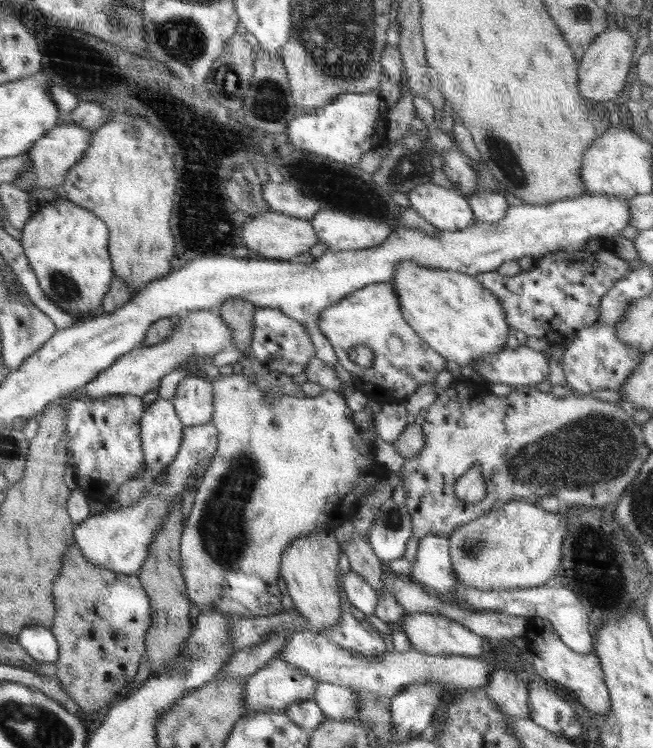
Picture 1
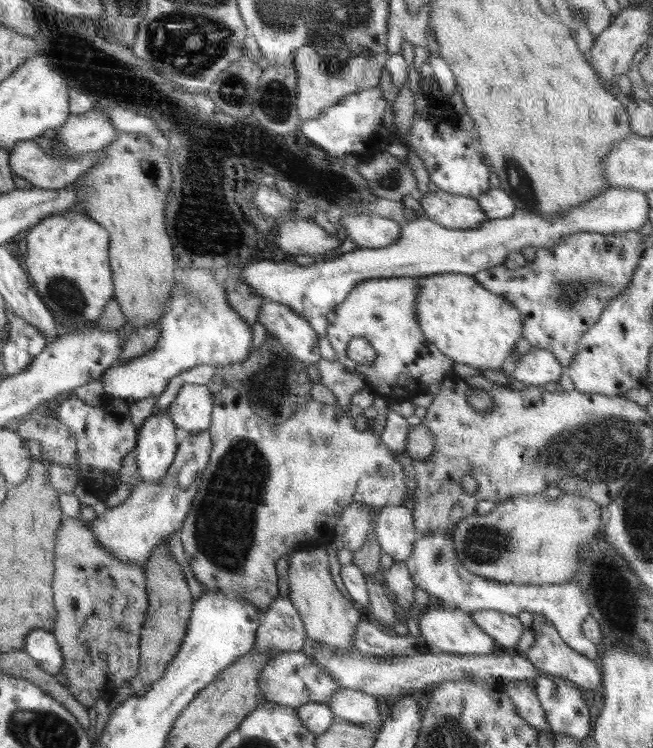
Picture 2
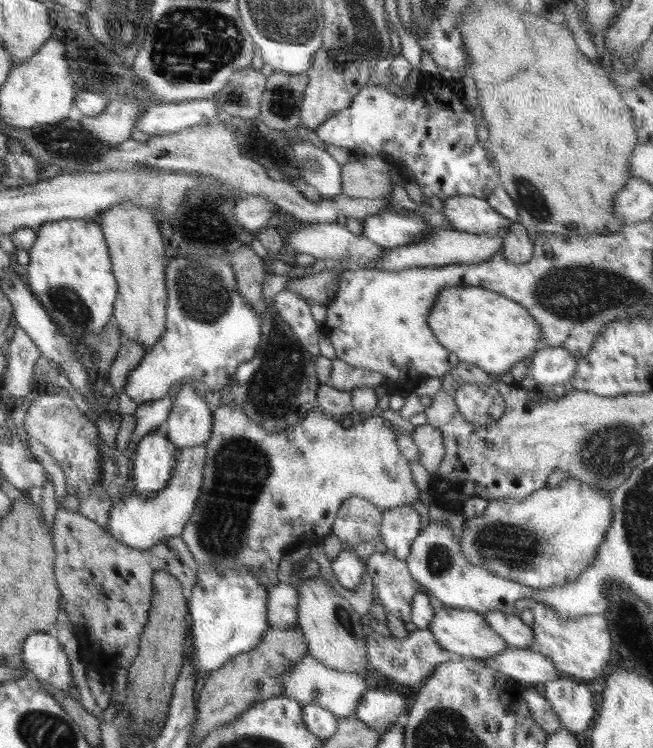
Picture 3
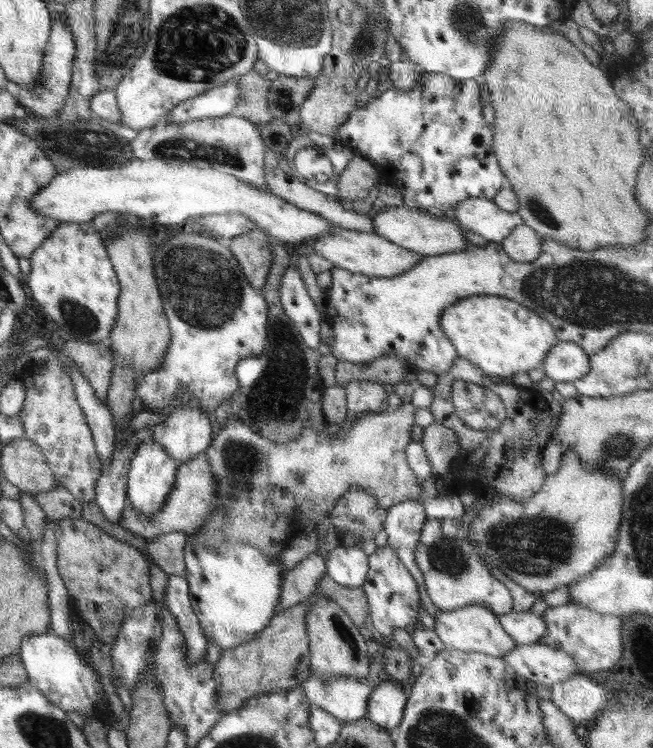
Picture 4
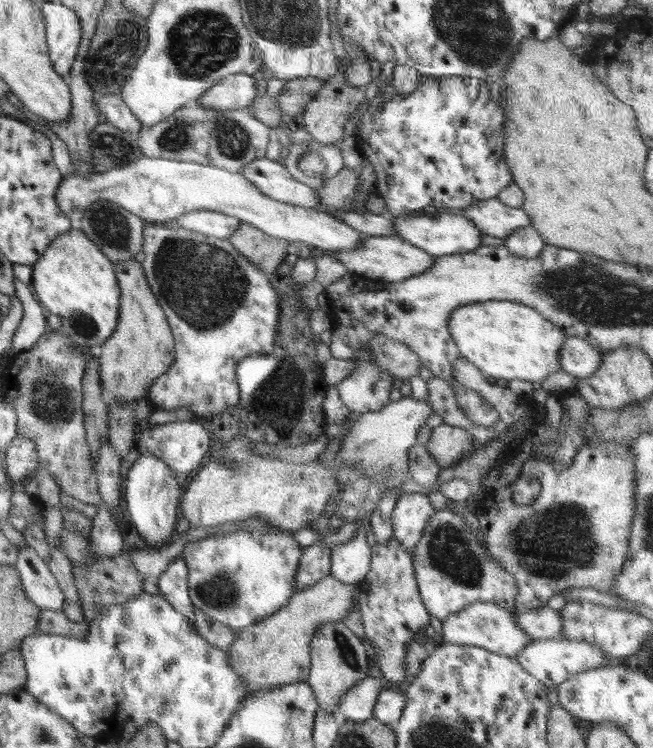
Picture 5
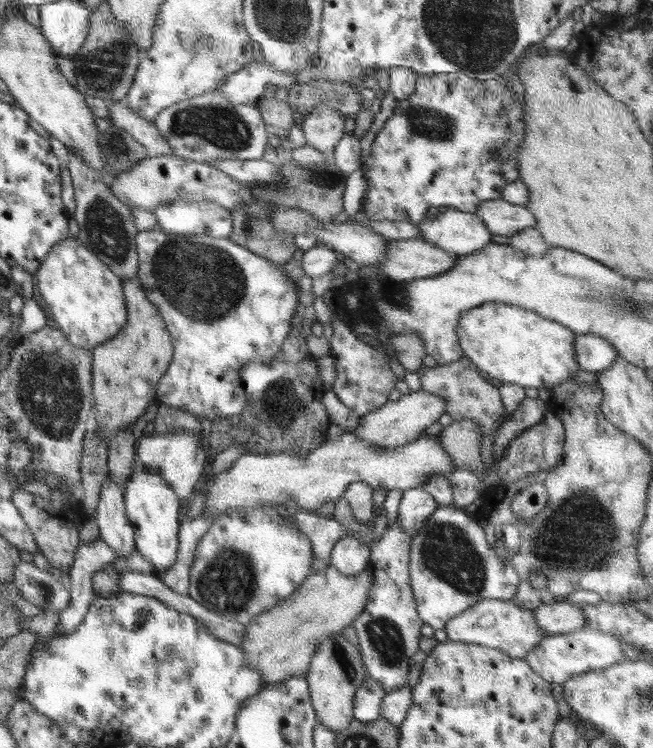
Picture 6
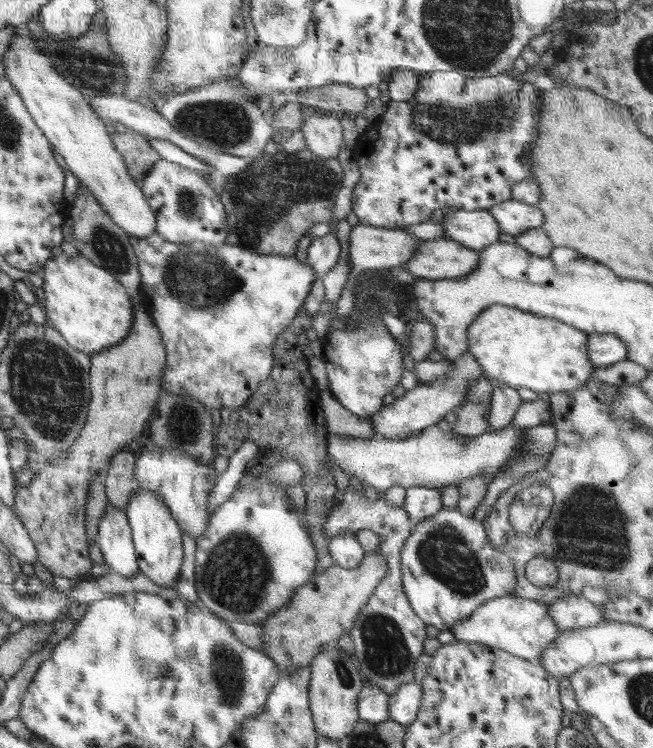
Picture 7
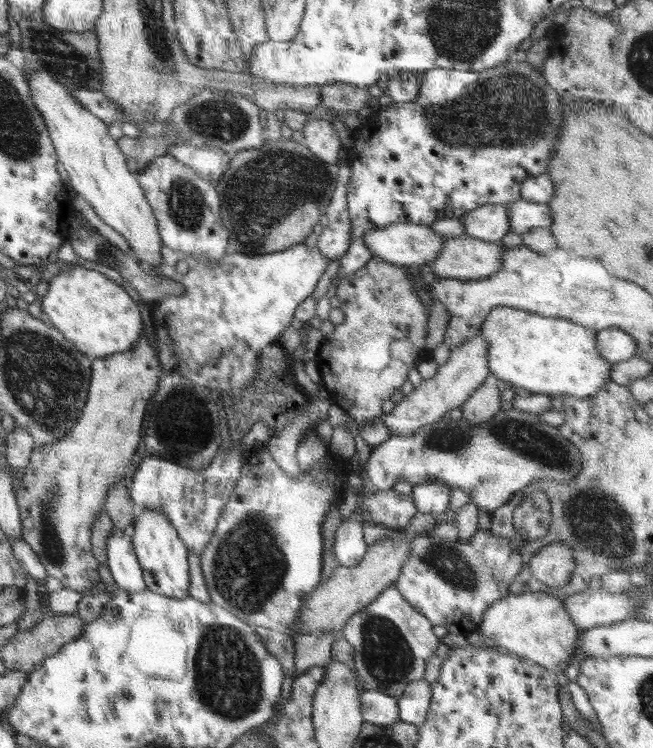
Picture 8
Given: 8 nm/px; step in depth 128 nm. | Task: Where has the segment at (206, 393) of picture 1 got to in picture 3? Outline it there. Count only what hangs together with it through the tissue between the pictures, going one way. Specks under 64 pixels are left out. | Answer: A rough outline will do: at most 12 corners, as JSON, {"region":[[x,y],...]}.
{"region":[[182,385],[159,426],[178,450],[205,444],[213,412],[203,389]]}

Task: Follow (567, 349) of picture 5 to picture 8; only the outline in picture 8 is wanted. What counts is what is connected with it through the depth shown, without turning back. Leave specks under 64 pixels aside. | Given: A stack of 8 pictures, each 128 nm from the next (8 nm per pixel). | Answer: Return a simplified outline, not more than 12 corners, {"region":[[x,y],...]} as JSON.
{"region":[[617,326],[597,331],[596,348],[612,364],[632,358],[635,338]]}

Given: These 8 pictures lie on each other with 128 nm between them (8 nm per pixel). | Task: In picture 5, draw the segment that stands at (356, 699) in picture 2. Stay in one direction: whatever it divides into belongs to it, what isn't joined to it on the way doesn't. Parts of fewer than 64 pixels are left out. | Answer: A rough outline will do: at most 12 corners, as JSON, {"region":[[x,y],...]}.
{"region":[[385,685],[373,718],[395,727],[405,706],[404,686]]}

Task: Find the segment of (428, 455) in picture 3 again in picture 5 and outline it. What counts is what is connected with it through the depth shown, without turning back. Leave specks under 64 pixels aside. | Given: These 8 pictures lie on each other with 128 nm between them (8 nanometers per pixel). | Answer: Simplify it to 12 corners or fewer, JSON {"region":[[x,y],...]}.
{"region":[[432,428],[425,447],[443,469],[474,452],[463,428]]}

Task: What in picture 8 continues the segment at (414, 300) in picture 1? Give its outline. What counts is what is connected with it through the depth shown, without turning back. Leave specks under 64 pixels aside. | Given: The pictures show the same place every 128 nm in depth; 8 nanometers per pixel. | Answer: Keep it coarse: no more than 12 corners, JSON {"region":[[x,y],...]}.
{"region":[[500,306],[478,333],[488,369],[531,393],[610,382],[597,330]]}

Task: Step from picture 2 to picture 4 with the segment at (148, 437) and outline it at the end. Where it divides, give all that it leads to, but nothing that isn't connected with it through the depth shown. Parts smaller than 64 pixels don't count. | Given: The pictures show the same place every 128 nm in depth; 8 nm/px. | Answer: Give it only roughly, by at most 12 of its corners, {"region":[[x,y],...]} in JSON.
{"region":[[143,441],[128,471],[128,504],[158,514],[178,462]]}

